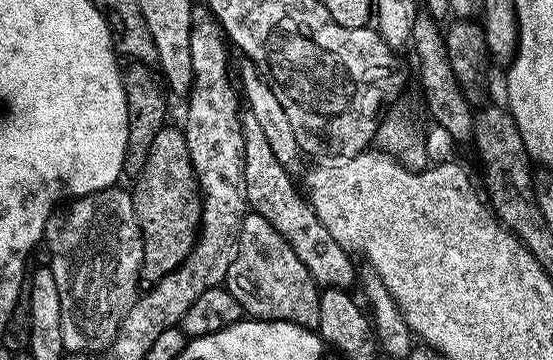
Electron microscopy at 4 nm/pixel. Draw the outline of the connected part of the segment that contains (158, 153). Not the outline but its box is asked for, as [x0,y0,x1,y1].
[132,125,202,285]

